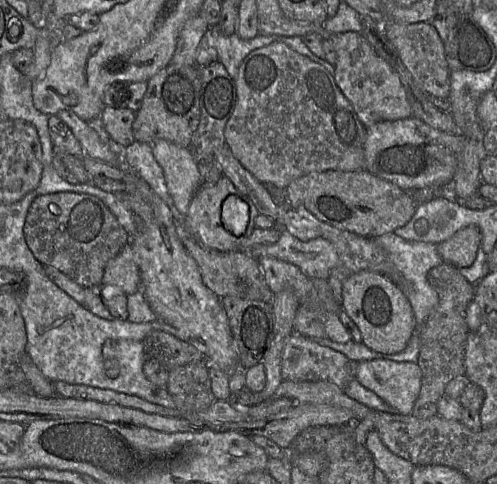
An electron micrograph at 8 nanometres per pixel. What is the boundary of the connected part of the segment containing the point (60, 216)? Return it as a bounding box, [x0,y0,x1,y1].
[23,192,130,287]

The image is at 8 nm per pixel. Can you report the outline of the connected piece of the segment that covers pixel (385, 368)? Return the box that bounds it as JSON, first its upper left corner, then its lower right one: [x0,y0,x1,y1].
[354,359,422,415]

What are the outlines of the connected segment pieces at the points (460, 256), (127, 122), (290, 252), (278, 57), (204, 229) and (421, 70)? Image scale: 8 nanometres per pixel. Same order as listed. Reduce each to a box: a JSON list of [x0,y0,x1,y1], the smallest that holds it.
[[437,225,481,267],[93,106,135,148],[248,224,339,279],[224,41,367,189],[184,176,259,251],[384,22,450,99]]

